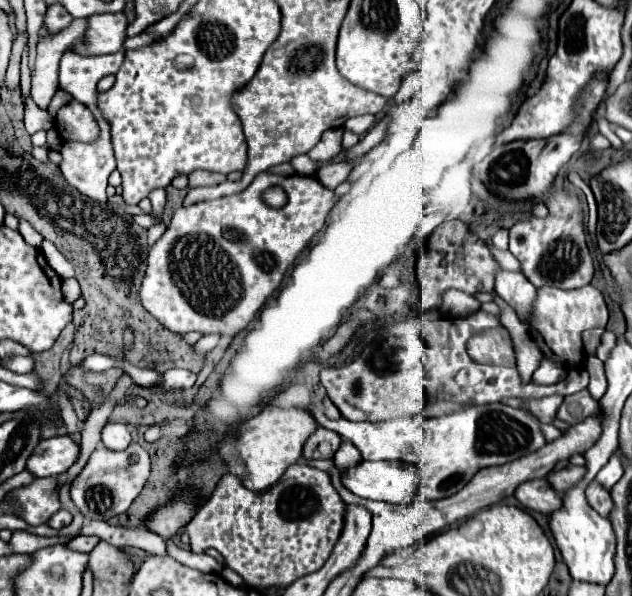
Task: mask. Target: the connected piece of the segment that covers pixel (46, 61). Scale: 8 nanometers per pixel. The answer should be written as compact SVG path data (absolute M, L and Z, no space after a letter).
M78 18L78 20L72 20L68 28L56 34L50 34L42 42L38 42L30 96L40 108L46 110L58 90L58 64L60 64L62 52L68 46L72 46L72 42L78 40L78 36L84 32L86 26L87 18Z

